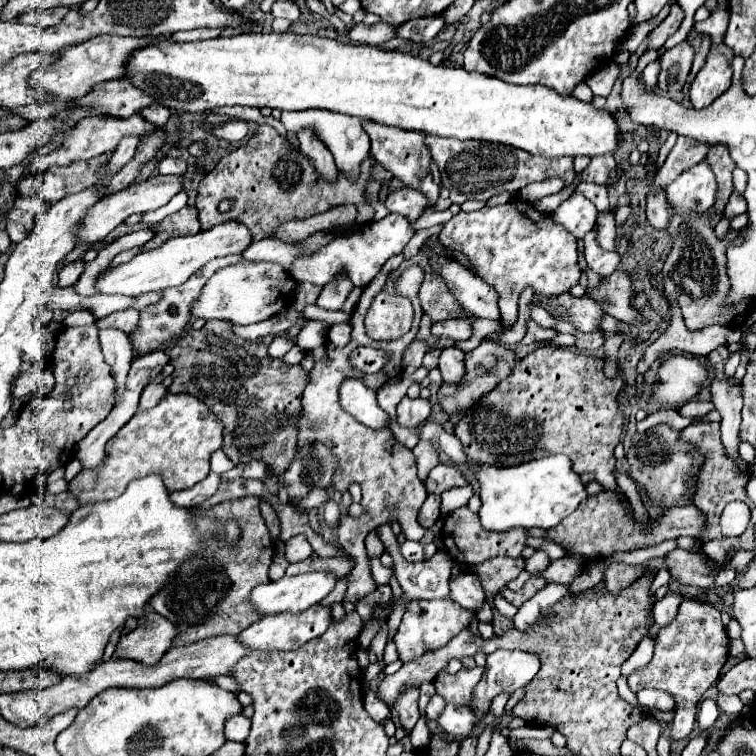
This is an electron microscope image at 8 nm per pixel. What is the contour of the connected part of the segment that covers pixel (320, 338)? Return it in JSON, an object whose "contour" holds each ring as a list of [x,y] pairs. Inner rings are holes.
{"contour":[[[310,319],[306,321],[306,325],[300,329],[298,337],[296,337],[296,345],[302,349],[302,351],[312,351],[320,345],[326,343],[326,335],[328,335],[328,329],[330,325],[320,321],[320,319]]]}

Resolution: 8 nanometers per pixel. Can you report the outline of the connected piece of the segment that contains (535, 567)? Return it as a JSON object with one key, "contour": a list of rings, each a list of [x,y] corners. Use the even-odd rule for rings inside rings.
{"contour":[[[536,551],[532,557],[526,559],[526,567],[524,569],[530,571],[530,573],[540,573],[542,569],[548,567],[548,563],[550,563],[548,555],[544,551]]]}

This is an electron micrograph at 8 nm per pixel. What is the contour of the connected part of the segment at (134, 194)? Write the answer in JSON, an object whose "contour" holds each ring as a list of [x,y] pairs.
{"contour":[[[156,175],[156,177],[146,179],[146,181],[142,181],[142,183],[130,185],[130,187],[124,189],[124,191],[118,191],[118,193],[114,193],[114,195],[102,197],[102,199],[90,209],[90,213],[84,217],[78,239],[84,241],[84,243],[98,243],[98,241],[104,241],[104,239],[106,239],[122,221],[126,221],[132,213],[146,213],[146,211],[154,211],[154,209],[160,209],[162,205],[166,205],[178,191],[184,189],[184,179],[186,179],[184,175]]]}

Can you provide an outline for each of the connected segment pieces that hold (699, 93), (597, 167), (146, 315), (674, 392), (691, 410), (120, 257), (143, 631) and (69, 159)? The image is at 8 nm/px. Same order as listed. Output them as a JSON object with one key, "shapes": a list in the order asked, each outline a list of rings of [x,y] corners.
{"shapes":[[[[712,45],[704,67],[698,71],[696,79],[690,85],[690,93],[688,95],[690,95],[690,103],[692,103],[694,109],[704,109],[706,105],[710,105],[718,97],[718,93],[724,93],[730,87],[730,81],[732,81],[730,63],[732,63],[732,59],[734,59],[734,51],[728,45]]],[[[600,155],[590,161],[590,165],[582,171],[582,179],[590,183],[598,183],[604,187],[612,187],[612,173],[616,171],[616,161],[612,155]]],[[[230,255],[230,257],[222,257],[222,259],[214,259],[210,261],[208,265],[204,265],[198,273],[194,273],[194,277],[190,277],[184,285],[178,287],[171,287],[163,290],[162,301],[156,303],[156,305],[150,305],[146,309],[140,311],[140,323],[138,323],[138,333],[132,333],[130,335],[130,341],[134,345],[134,353],[136,355],[142,355],[142,353],[150,353],[150,351],[156,351],[158,347],[174,341],[176,337],[182,335],[186,323],[190,321],[190,305],[198,299],[198,293],[202,291],[202,287],[206,285],[208,277],[212,277],[218,269],[222,267],[228,267],[228,265],[234,265],[242,261],[240,255]]],[[[672,355],[662,363],[658,375],[660,385],[653,389],[650,400],[661,407],[665,405],[678,407],[698,393],[700,383],[708,379],[708,369],[696,357]]],[[[690,401],[690,403],[686,403],[682,409],[678,409],[678,413],[680,413],[682,417],[692,419],[692,417],[698,417],[698,415],[706,415],[706,413],[712,411],[712,409],[714,409],[714,405],[712,405],[710,401]]],[[[136,247],[136,249],[128,249],[128,250],[122,251],[121,253],[119,253],[113,258],[109,267],[105,269],[102,273],[108,272],[111,268],[114,268],[120,264],[130,261],[137,254],[138,254],[138,247]]],[[[148,611],[136,631],[122,635],[114,655],[134,659],[144,665],[154,665],[174,645],[176,635],[178,629],[174,629],[166,617],[158,615],[156,611]]],[[[94,115],[94,117],[86,117],[82,119],[72,131],[70,135],[66,137],[64,145],[48,155],[42,155],[38,159],[34,159],[26,169],[24,173],[44,173],[48,167],[52,165],[70,165],[74,161],[84,161],[84,159],[90,159],[90,157],[96,157],[96,155],[102,155],[102,153],[112,153],[118,143],[122,141],[122,137],[126,135],[136,135],[136,137],[144,137],[146,133],[154,133],[156,125],[146,121],[142,115],[132,115],[132,117],[126,117],[126,119],[118,119],[118,117],[112,117],[112,115]]]]}

